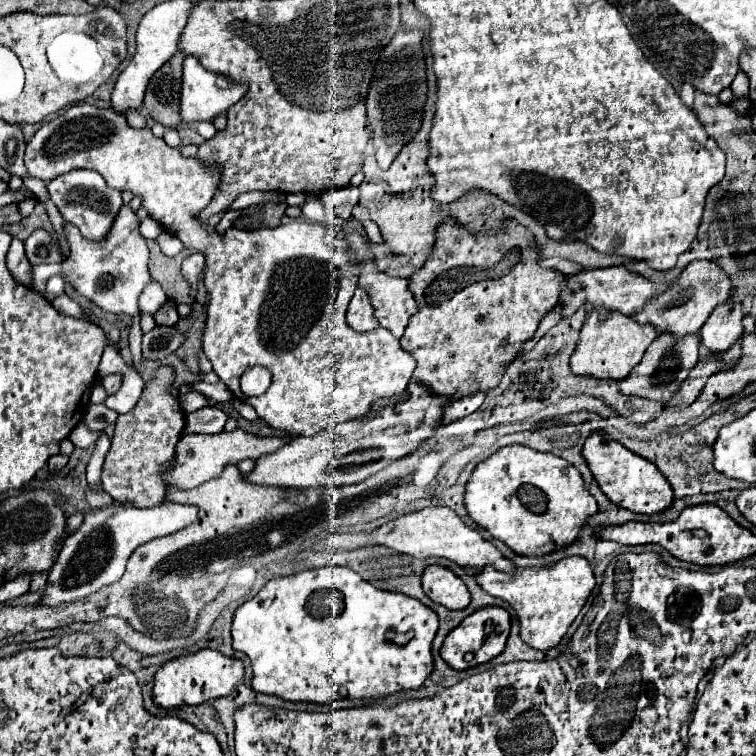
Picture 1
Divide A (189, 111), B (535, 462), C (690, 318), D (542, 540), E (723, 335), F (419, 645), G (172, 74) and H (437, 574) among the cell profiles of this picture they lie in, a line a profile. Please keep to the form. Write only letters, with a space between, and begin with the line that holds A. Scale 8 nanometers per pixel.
A
B D
C
E
F
G
H

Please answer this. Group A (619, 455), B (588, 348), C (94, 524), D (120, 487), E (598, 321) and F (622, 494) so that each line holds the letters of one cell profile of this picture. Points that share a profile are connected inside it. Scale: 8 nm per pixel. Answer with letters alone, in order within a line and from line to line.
A F
B E
C
D

